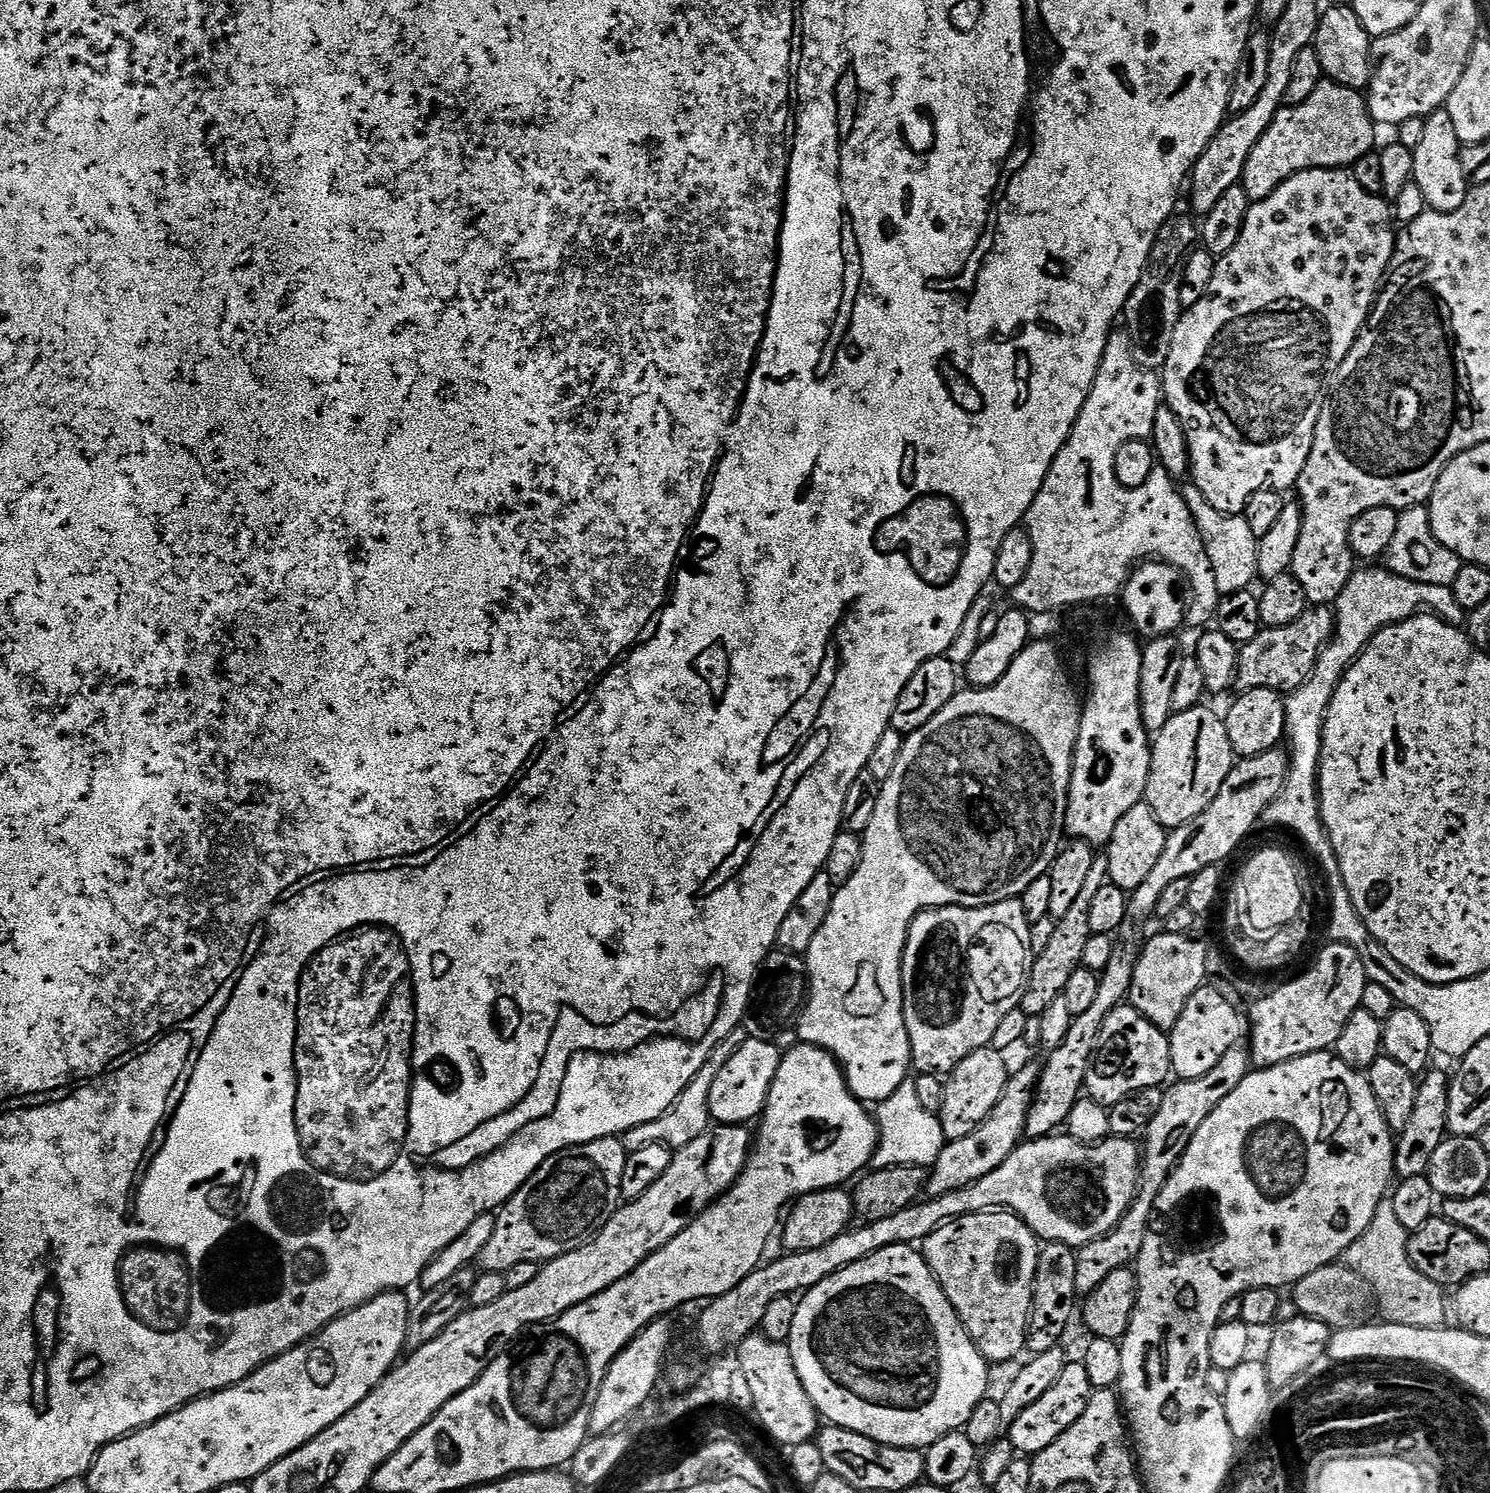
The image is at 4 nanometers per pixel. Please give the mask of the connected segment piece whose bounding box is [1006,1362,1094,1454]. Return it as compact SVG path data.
M1068 1362L1054 1386L1051 1386L1042 1398L1026 1406L1026 1410L1015 1419L1006 1433L1006 1439L1020 1454L1035 1454L1046 1450L1046 1446L1062 1438L1062 1434L1066 1434L1066 1430L1070 1430L1070 1426L1074 1426L1078 1418L1082 1418L1082 1410L1086 1410L1086 1402L1090 1402L1093 1391L1084 1363Z

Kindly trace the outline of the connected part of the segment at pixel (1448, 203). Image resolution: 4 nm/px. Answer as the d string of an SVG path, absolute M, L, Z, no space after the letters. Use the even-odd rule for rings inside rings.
M1447 110L1432 112L1427 116L1422 130L1422 142L1414 149L1414 188L1420 191L1427 207L1433 212L1453 212L1466 202L1470 187L1466 175L1462 172L1460 151L1462 145L1454 131L1454 122Z

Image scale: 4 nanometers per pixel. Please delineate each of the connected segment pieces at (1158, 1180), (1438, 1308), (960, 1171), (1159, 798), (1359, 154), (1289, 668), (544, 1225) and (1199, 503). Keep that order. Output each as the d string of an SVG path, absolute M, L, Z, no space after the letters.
M1241 1042L1230 1046L1230 1050L1222 1054L1222 1062L1218 1062L1214 1070L1202 1074L1202 1078L1176 1080L1164 1088L1162 1107L1158 1114L1154 1114L1154 1118L1150 1118L1142 1133L1140 1183L1143 1187L1137 1191L1136 1200L1113 1232L1107 1232L1102 1238L1084 1245L1075 1253L1076 1268L1073 1267L1071 1273L1077 1297L1087 1298L1091 1292L1098 1290L1098 1286L1102 1286L1102 1282L1106 1282L1106 1278L1110 1278L1110 1274L1114 1274L1114 1270L1129 1267L1139 1256L1144 1239L1148 1237L1148 1229L1154 1220L1156 1198L1160 1195L1160 1189L1175 1170L1186 1146L1190 1146L1194 1134L1198 1134L1198 1126L1202 1126L1202 1122L1206 1122L1206 1118L1214 1114L1214 1110L1227 1096L1234 1094L1234 1090L1242 1086L1242 1082L1253 1068L1249 1045Z
M1384 1199L1375 1211L1367 1230L1349 1246L1342 1257L1343 1263L1359 1274L1371 1286L1375 1299L1384 1307L1383 1319L1390 1324L1405 1324L1419 1328L1438 1328L1444 1320L1445 1289L1422 1274L1409 1261L1409 1233L1395 1217L1394 1204Z
M1039 1063L1028 1064L1017 1072L1015 1069L1008 1077L1008 1085L1002 1090L1002 1098L998 1098L988 1117L973 1132L966 1134L966 1138L947 1141L927 1173L926 1192L929 1197L950 1194L950 1190L962 1190L962 1186L978 1182L978 1178L998 1170L998 1166L1010 1158L1017 1144L1025 1139L1024 1127L1036 1091L1036 1081L1040 1078L1040 1069Z
M1204 707L1175 713L1154 736L1144 800L1152 807L1165 830L1181 828L1186 822L1198 818L1198 814L1218 798L1218 790L1222 790L1222 782L1226 782L1234 763L1223 719Z
M1327 78L1320 81L1318 90L1306 98L1306 102L1293 104L1280 109L1280 112L1270 122L1266 134L1254 146L1250 153L1250 158L1246 158L1246 170L1242 181L1249 201L1255 202L1274 194L1282 182L1286 182L1294 174L1305 172L1311 168L1342 168L1356 164L1358 158L1362 158L1368 152L1373 151L1376 140L1377 125L1368 112L1367 99L1357 89L1347 88L1341 84L1336 84Z
M1316 606L1303 612L1290 626L1281 628L1261 628L1248 644L1239 645L1240 657L1236 671L1235 687L1240 692L1249 692L1265 688L1281 694L1298 690L1310 678L1318 662L1318 654L1332 638L1332 629L1336 626L1333 609L1328 606Z
M607 1136L546 1158L546 1162L542 1162L542 1166L538 1166L528 1181L495 1213L494 1234L488 1245L480 1251L479 1267L486 1272L505 1273L518 1262L543 1265L549 1260L570 1254L570 1250L578 1250L583 1244L589 1244L604 1229L606 1222L610 1222L617 1208L621 1207L622 1170L626 1170L628 1153L621 1137Z
M1191 482L1185 484L1182 495L1194 522L1198 526L1198 534L1202 534L1202 546L1206 546L1206 554L1210 554L1210 566L1214 570L1214 579L1218 581L1218 590L1222 594L1245 591L1251 585L1248 583L1252 579L1257 579L1259 566L1258 537L1254 534L1254 530L1250 530L1250 522L1246 522L1243 515L1227 516L1225 512L1214 510L1214 506L1210 506L1210 502L1206 502L1206 498L1202 498L1202 490L1198 490L1196 484Z

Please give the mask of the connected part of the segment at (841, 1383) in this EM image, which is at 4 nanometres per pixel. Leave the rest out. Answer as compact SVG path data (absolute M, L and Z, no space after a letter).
M911 1244L886 1246L818 1282L818 1286L808 1289L799 1297L794 1314L794 1326L790 1326L790 1338L787 1340L788 1349L794 1358L794 1366L798 1370L798 1378L810 1394L817 1412L829 1425L845 1428L851 1432L862 1434L879 1444L889 1444L899 1448L919 1448L927 1450L938 1438L963 1429L964 1424L974 1414L974 1406L989 1395L988 1371L990 1365L982 1353L976 1349L976 1344L965 1330L964 1323L958 1318L954 1306L946 1298L942 1286L936 1280L936 1275L930 1270L923 1255Z

